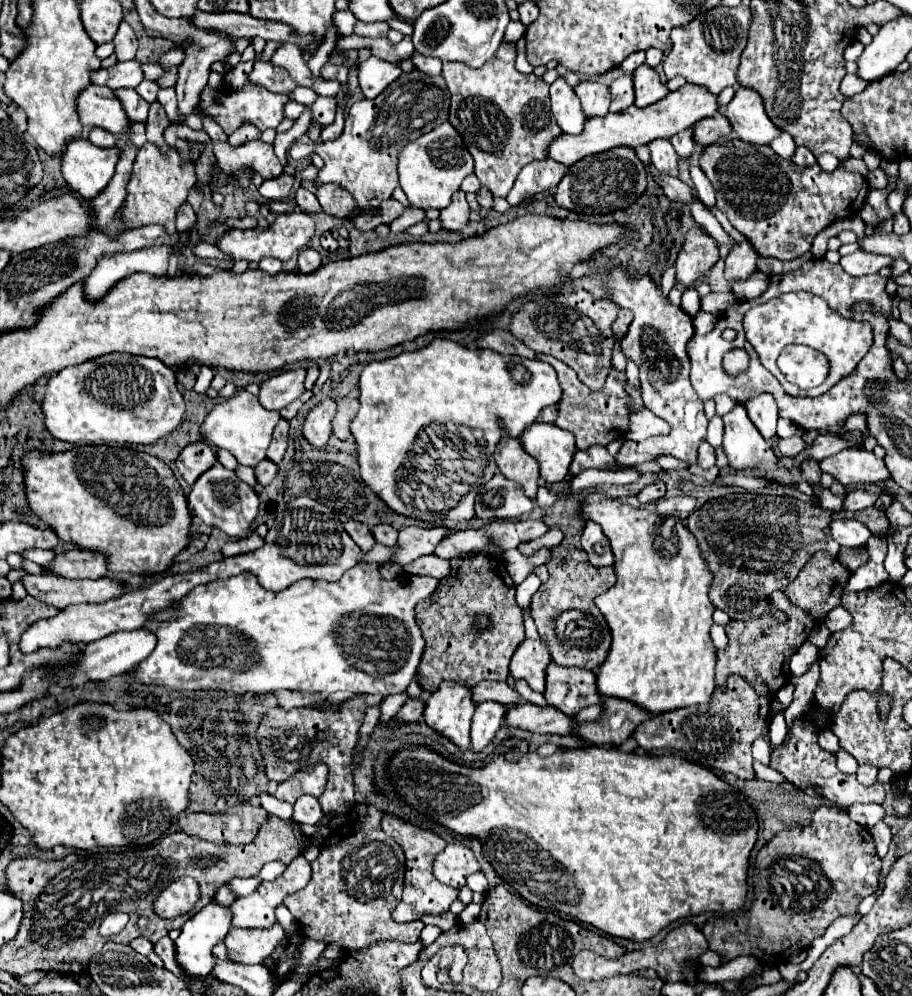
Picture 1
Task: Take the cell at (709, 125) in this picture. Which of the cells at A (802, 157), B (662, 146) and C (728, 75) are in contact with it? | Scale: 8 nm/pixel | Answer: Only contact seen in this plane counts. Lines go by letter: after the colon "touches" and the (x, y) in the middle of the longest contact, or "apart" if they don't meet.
A: apart
B: apart
C: apart

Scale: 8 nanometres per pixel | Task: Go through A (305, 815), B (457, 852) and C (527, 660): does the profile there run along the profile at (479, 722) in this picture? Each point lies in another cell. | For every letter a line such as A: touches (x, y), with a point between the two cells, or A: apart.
A: apart
B: apart
C: apart

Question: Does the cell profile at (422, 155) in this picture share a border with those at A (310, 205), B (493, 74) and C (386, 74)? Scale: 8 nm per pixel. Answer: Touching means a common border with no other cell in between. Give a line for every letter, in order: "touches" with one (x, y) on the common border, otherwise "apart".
A: apart
B: touches (465, 144)
C: apart

